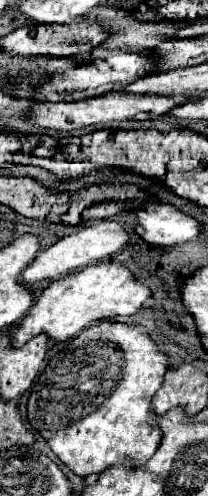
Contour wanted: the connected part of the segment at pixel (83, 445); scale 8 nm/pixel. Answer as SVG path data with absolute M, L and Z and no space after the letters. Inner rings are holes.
M103 321L83 329L71 343L61 349L39 373L27 399L27 421L47 441L51 451L75 475L87 477L129 459L133 467L143 465L159 447L161 431L157 415L149 405L167 373L167 357L157 349L155 341L145 335L143 327Z

